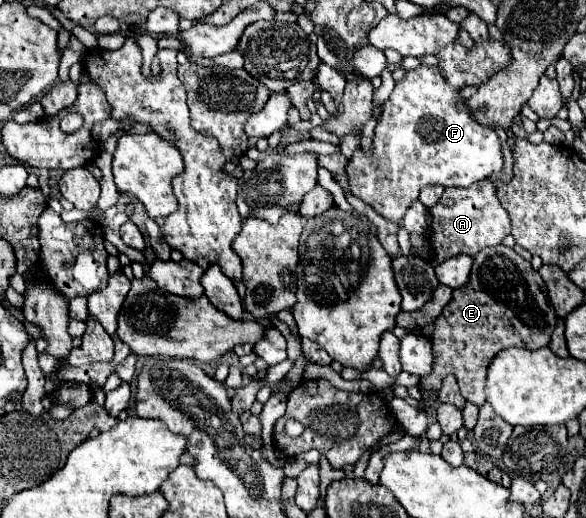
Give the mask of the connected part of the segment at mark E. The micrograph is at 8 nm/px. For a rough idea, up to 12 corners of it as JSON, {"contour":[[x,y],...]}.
{"contour":[[505,245],[473,255],[435,319],[437,401],[447,373],[483,407],[507,347],[547,347],[545,281]]}

